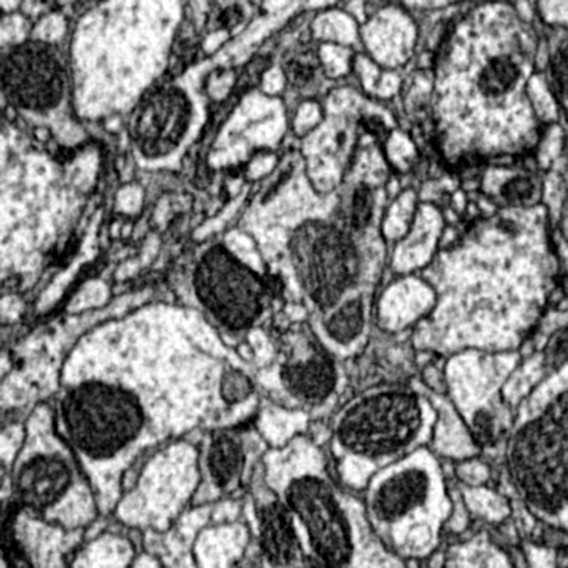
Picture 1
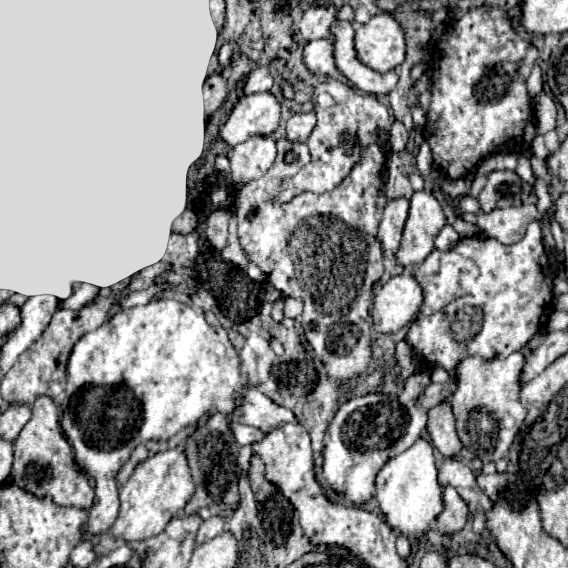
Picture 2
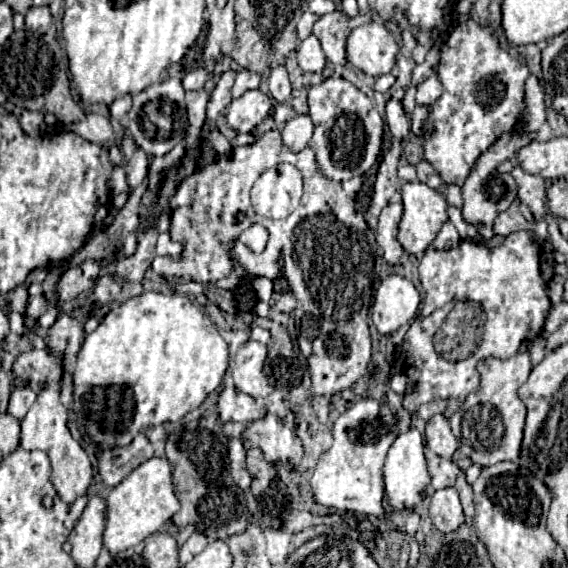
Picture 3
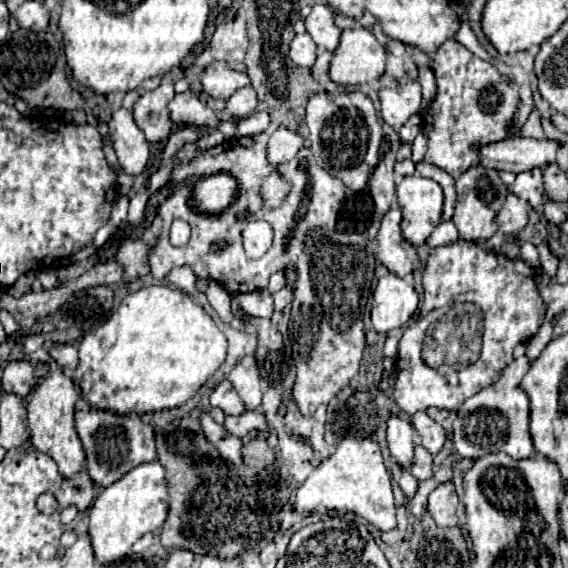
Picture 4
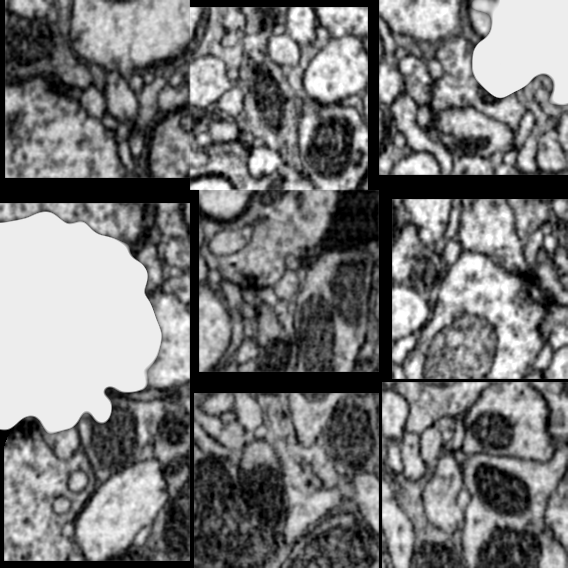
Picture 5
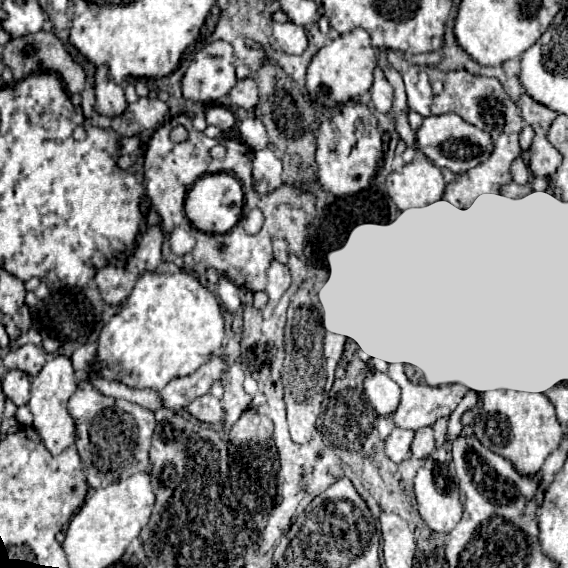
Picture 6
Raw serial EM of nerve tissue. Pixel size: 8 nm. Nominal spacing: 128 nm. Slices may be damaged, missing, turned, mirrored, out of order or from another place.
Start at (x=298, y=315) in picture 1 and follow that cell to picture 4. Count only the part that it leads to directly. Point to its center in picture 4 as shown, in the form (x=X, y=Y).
(x=281, y=298)

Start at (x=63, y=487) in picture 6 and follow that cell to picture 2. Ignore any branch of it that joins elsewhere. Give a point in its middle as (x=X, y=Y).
(x=32, y=540)

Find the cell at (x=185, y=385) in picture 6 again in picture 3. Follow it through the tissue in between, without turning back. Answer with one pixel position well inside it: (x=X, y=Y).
(x=234, y=406)

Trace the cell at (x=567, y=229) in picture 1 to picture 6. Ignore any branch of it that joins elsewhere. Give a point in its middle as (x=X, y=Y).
(x=544, y=160)

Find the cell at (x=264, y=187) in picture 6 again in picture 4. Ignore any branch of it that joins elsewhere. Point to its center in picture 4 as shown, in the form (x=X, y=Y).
(x=284, y=145)

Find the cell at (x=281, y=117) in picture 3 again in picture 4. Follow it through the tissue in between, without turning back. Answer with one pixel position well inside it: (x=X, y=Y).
(x=257, y=123)

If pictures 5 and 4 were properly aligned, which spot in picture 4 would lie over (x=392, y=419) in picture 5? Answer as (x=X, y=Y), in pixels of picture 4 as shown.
(x=389, y=416)

